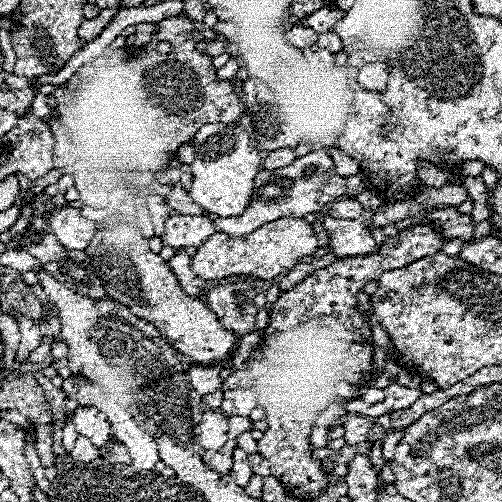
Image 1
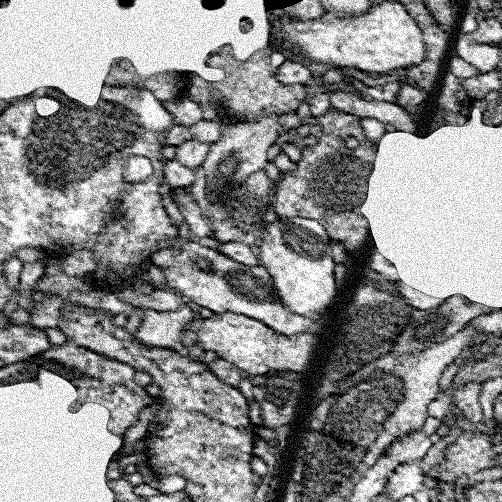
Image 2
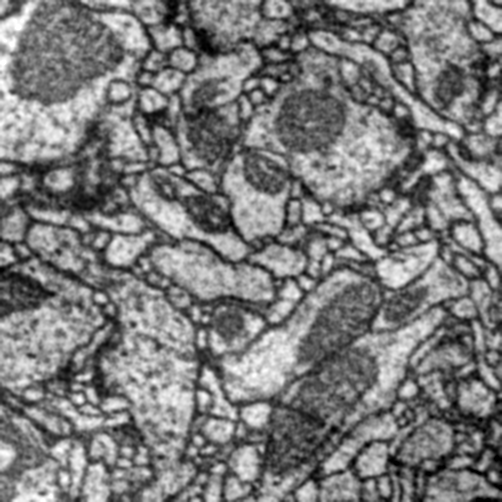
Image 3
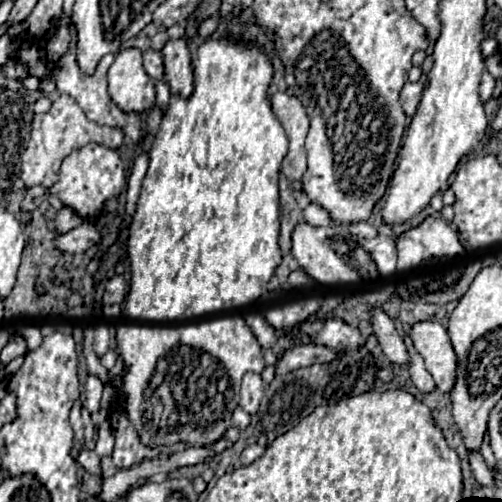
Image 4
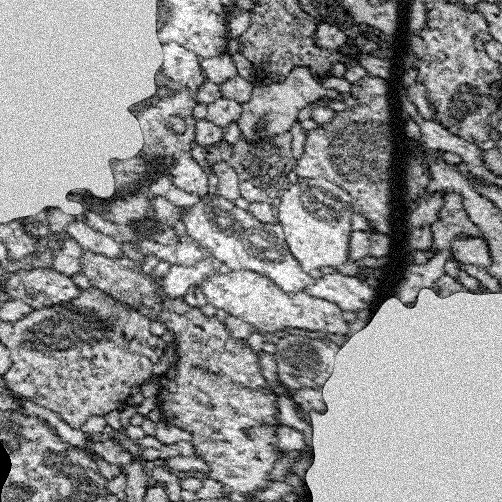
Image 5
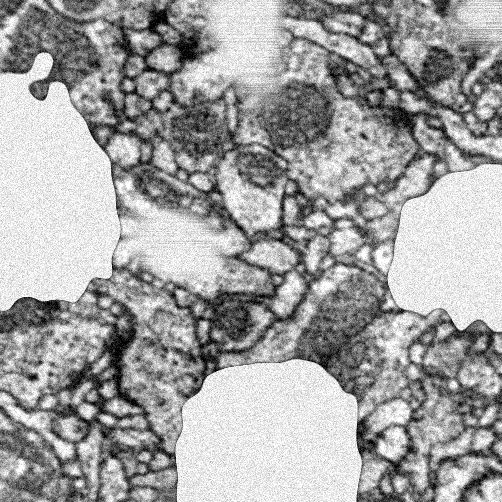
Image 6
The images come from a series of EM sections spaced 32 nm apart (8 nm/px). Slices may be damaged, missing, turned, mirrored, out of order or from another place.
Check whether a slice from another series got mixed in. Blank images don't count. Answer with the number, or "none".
4

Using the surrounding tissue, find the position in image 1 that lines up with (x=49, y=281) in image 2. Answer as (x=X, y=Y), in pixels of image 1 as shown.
(x=456, y=191)

